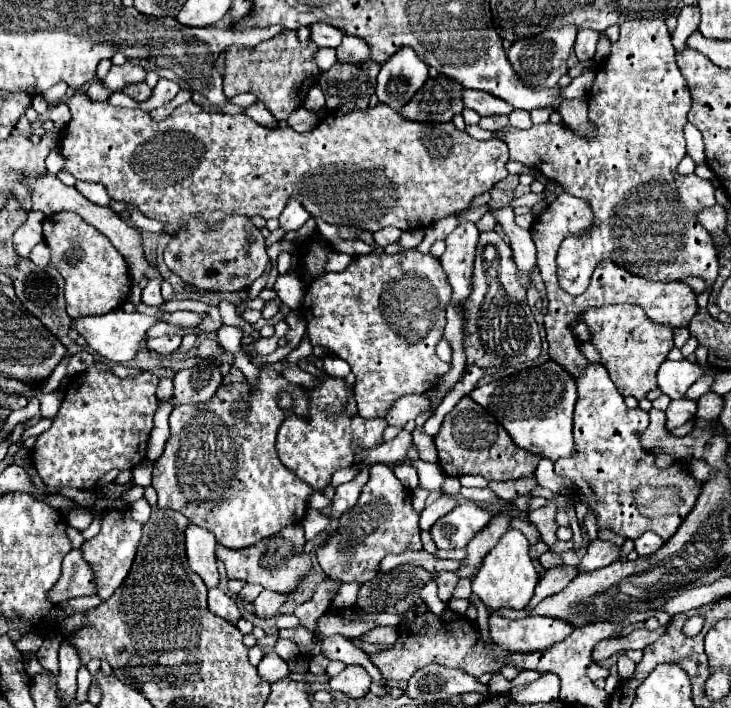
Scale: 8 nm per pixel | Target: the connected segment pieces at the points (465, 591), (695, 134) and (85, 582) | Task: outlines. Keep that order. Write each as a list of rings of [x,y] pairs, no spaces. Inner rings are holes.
[[[470,576],[470,578],[460,578],[460,580],[458,580],[458,586],[456,586],[456,590],[454,590],[454,596],[456,596],[456,598],[470,598],[470,594],[472,594],[472,580],[474,580],[474,576]]]
[[[686,124],[684,135],[686,139],[687,154],[696,162],[697,165],[704,163],[706,158],[702,134],[700,134],[692,124]]]
[[[70,550],[62,562],[62,574],[54,588],[48,592],[52,604],[66,602],[76,596],[94,594],[94,574],[92,568],[84,562],[80,550]]]

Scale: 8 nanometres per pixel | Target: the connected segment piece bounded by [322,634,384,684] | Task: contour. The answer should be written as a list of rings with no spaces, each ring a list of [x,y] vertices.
[[[340,634],[322,638],[322,654],[328,660],[340,660],[344,664],[360,664],[372,676],[372,680],[384,684],[384,678],[380,676],[378,668],[368,660],[368,656],[362,654],[362,652],[358,652],[358,648],[348,638],[344,638]]]

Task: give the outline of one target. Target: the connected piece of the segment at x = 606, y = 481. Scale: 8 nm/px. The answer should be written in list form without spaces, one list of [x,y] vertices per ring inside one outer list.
[[[590,364],[578,378],[576,386],[578,386],[578,402],[574,410],[574,444],[578,450],[574,456],[560,458],[554,462],[556,474],[574,480],[580,494],[586,498],[590,512],[598,518],[598,528],[612,528],[614,532],[632,540],[642,536],[646,530],[652,530],[666,542],[694,508],[702,482],[698,482],[690,474],[690,468],[686,464],[676,462],[662,470],[654,466],[654,454],[646,452],[640,446],[640,434],[644,432],[644,426],[648,426],[648,412],[640,408],[634,410],[626,408],[624,398],[614,388],[614,382],[610,380],[602,364]]]

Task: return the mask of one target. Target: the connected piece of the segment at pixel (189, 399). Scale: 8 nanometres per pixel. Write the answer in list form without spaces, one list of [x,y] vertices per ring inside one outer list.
[[[202,364],[190,370],[180,370],[174,376],[174,392],[170,402],[172,406],[206,402],[216,394],[220,384],[222,374],[214,364]]]

